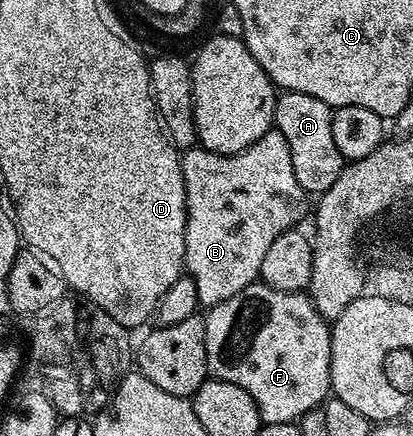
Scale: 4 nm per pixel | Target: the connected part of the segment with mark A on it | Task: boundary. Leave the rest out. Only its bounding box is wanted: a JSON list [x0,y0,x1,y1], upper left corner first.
[274,90,344,196]

